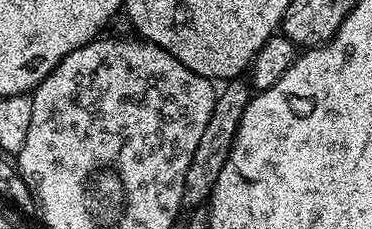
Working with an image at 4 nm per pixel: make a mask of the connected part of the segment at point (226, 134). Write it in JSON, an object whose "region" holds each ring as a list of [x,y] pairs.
{"region":[[[230,80],[226,86],[217,91],[212,108],[212,116],[208,119],[208,125],[204,127],[204,133],[200,136],[200,144],[196,144],[196,156],[192,156],[192,164],[188,166],[188,176],[184,176],[183,207],[198,208],[201,204],[209,203],[210,194],[216,188],[216,180],[220,180],[220,171],[232,152],[232,144],[236,140],[236,132],[240,128],[240,120],[244,116],[244,110],[248,108],[252,97],[252,86],[246,80]]]}

